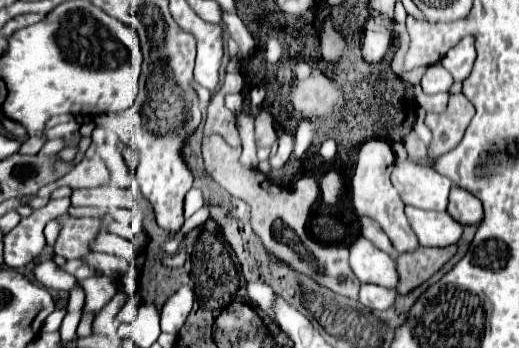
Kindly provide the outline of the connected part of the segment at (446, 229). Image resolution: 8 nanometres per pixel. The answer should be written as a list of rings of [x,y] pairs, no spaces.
[[[406,206],[406,214],[412,230],[420,240],[420,246],[444,248],[458,244],[462,238],[462,224],[456,222],[448,212],[426,212],[414,206]]]

